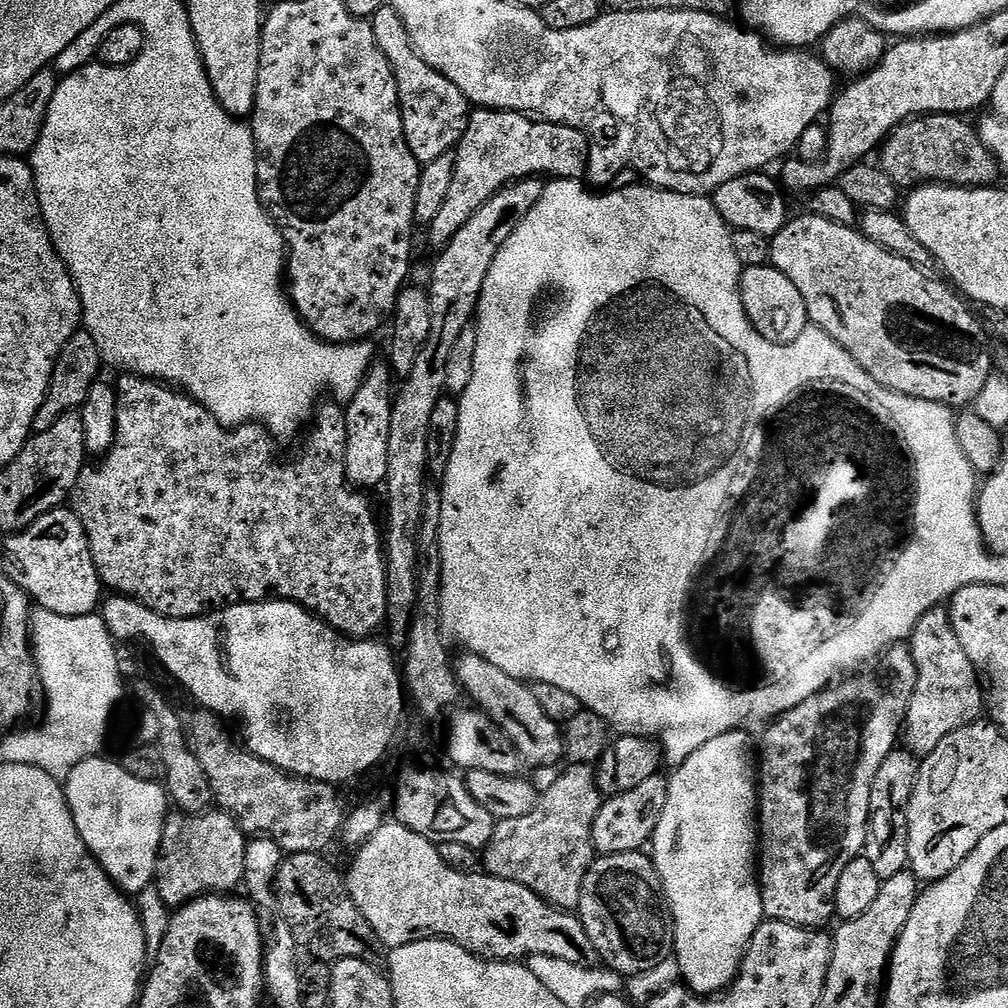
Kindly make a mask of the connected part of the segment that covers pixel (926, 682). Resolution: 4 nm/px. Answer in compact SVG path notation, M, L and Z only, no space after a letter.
M944 606L931 608L914 626L910 637L912 661L916 667L916 684L912 688L912 696L908 700L908 711L904 713L902 725L902 744L907 751L917 758L929 756L950 734L967 724L975 724L986 712L986 692L982 687L982 677L970 662L966 650L962 650L962 642L958 642L958 634L954 634L954 626L948 617L948 609Z

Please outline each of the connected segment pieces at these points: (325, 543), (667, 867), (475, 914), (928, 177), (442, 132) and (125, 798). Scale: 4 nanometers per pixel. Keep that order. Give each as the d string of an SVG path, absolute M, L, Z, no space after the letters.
M124 374L119 377L120 381L115 381L114 387L116 397L118 398L118 414L116 415L116 437L114 442L108 447L108 451L104 453L102 459L93 466L85 467L84 473L78 478L78 482L74 486L70 497L70 507L76 516L82 522L82 526L86 530L86 538L90 542L90 554L94 558L94 566L100 575L101 585L105 589L113 588L113 593L127 596L133 600L137 600L139 604L144 604L150 610L154 610L158 615L166 617L168 620L189 620L195 616L207 616L210 612L219 612L221 608L229 608L235 604L261 604L263 600L289 600L295 604L301 604L307 612L311 612L320 620L323 620L329 628L339 632L342 636L349 638L372 638L377 635L376 632L385 627L388 618L388 570L384 558L384 542L382 539L382 524L376 521L376 512L372 509L372 504L367 500L363 491L357 490L349 484L346 478L346 418L344 417L345 409L339 403L327 402L319 405L318 411L315 413L314 419L311 421L310 427L307 429L308 437L304 440L304 445L300 448L300 453L293 460L279 460L276 457L277 441L269 434L268 429L262 424L239 424L237 428L225 428L215 418L214 414L210 414L210 410L206 410L203 406L192 399L187 392L177 390L175 387L169 386L167 383L151 379L147 376L133 376Z
M747 731L727 732L694 750L684 764L675 769L676 772L668 780L668 797L662 810L662 818L658 822L656 832L650 841L650 855L656 865L656 872L664 884L664 895L667 896L674 921L674 960L680 963L683 983L699 996L719 994L736 979L740 964L744 961L744 952L758 926L765 919L762 906L762 894L758 879L758 760L754 755L754 744Z
M385 822L355 849L352 869L346 872L348 893L358 910L362 910L366 922L374 926L374 934L378 934L385 949L401 948L425 938L443 938L453 940L458 946L486 960L520 962L530 956L546 954L575 964L592 966L597 963L594 942L586 938L579 915L552 907L534 894L534 890L518 882L479 871L459 872L444 861L439 851L443 852L433 841L395 822Z
M934 112L930 116L913 116L888 133L879 149L878 167L901 189L911 190L922 184L950 184L954 188L987 188L1001 179L1000 163L982 142L979 131L956 114Z
M390 6L379 8L370 17L374 30L374 42L378 42L378 50L386 54L386 62L390 62L390 70L394 74L394 82L398 86L398 102L402 114L402 126L406 146L410 146L410 154L420 165L434 162L434 158L442 158L442 154L453 151L459 144L462 134L466 134L470 105L468 99L434 66L426 63L412 44L410 34L398 18L398 10Z
M97 754L83 760L68 775L63 785L74 826L104 868L113 884L125 894L140 892L156 879L156 859L164 822L170 815L170 801L163 783L132 776L123 763L103 760Z

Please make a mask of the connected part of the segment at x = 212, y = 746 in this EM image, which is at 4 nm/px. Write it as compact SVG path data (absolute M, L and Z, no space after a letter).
M207 710L195 711L188 717L186 715L183 717L184 736L188 740L190 750L198 758L198 762L202 762L202 770L206 770L206 778L212 788L215 803L235 818L244 833L268 836L286 854L323 849L323 844L332 836L328 828L339 829L346 819L345 813L343 811L340 813L340 796L332 789L335 787L329 786L323 780L290 778L281 768L266 763L237 741L236 745L228 737L227 730L223 728L225 725L221 723L216 713Z

